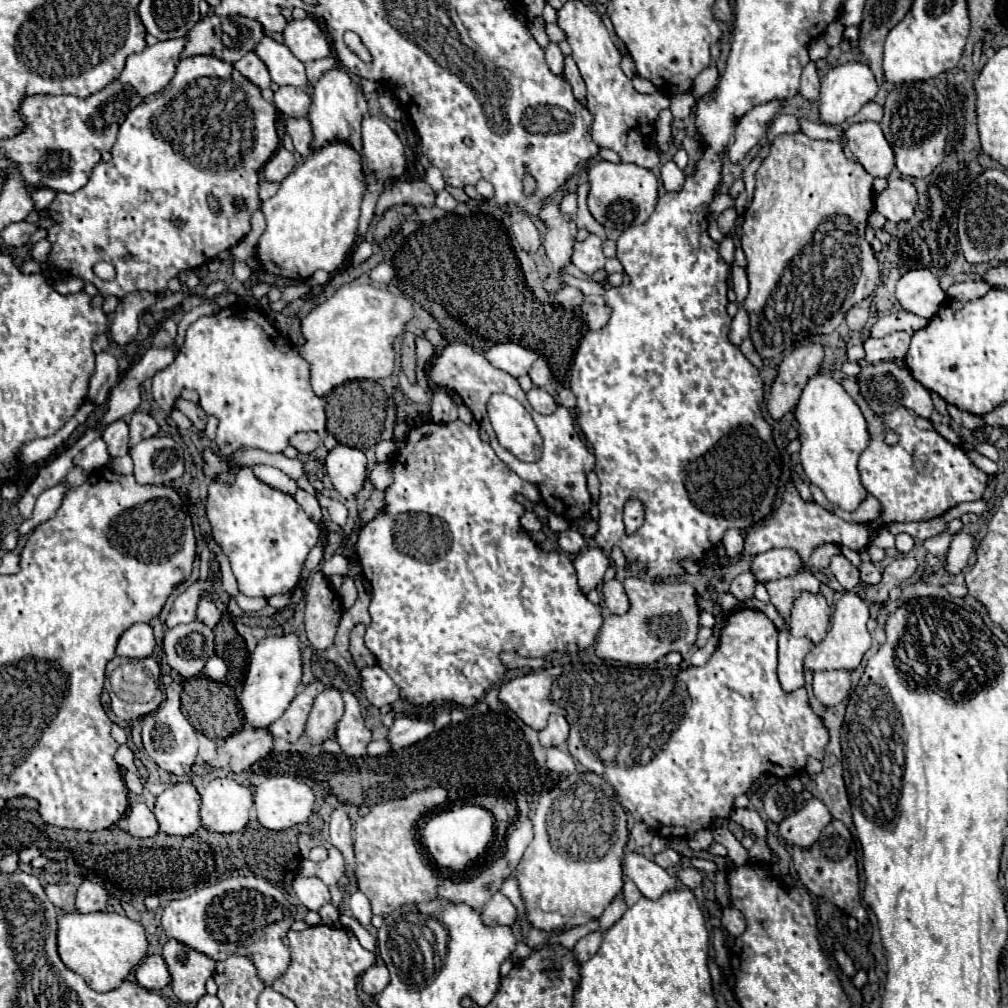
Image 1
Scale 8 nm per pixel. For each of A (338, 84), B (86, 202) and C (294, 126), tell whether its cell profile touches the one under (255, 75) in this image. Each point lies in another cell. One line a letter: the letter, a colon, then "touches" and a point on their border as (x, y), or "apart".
A: apart
B: touches (246, 77)
C: apart

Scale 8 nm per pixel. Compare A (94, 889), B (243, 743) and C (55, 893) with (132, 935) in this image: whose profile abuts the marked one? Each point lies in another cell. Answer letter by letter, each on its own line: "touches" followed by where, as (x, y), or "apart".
A: touches (91, 913)
B: apart
C: touches (67, 911)

